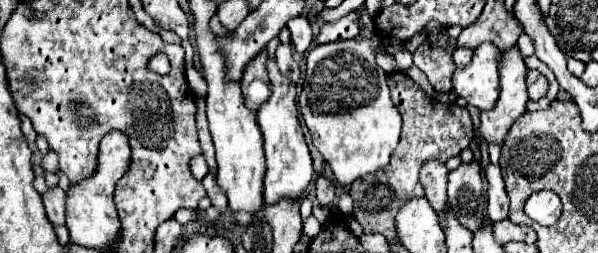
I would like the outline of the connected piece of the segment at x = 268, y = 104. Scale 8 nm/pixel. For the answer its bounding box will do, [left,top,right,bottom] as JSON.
[257,61,313,205]

